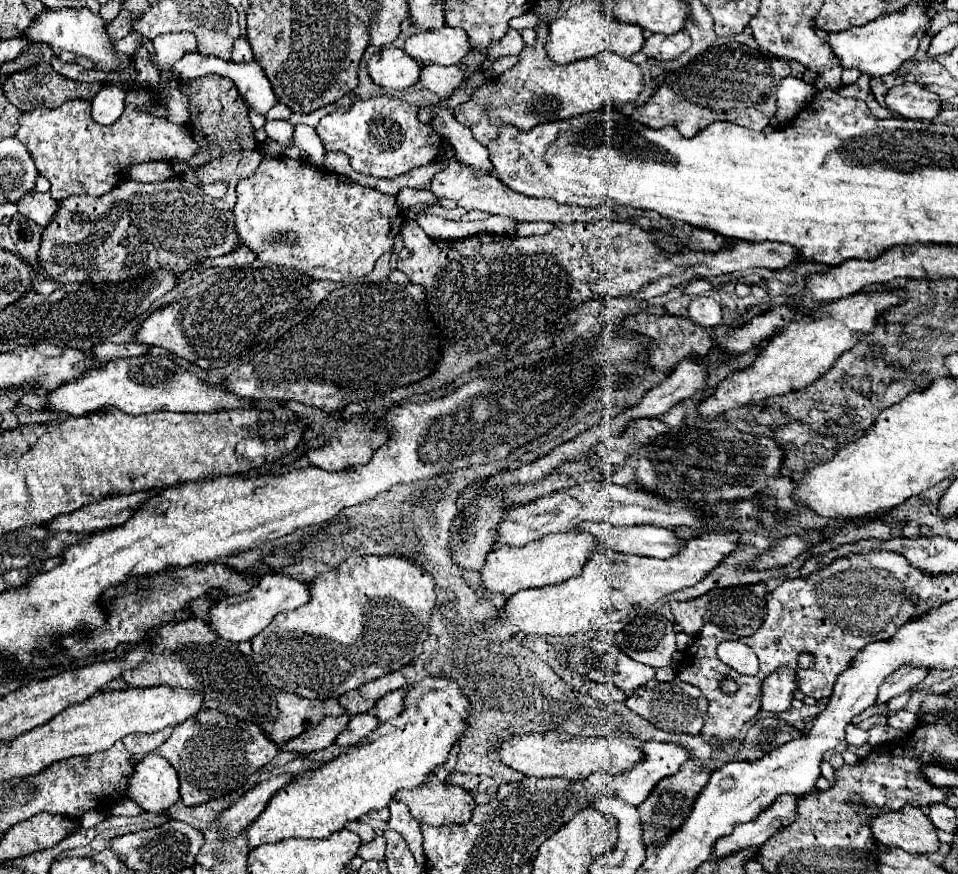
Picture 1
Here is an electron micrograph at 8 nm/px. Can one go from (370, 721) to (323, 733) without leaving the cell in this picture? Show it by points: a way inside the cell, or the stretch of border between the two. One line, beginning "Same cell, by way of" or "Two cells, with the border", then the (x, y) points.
Two cells, with the border (335, 746), (335, 741), (338, 737), (338, 734), (340, 734), (342, 730), (346, 729), (348, 722), (351, 720), (351, 716)

